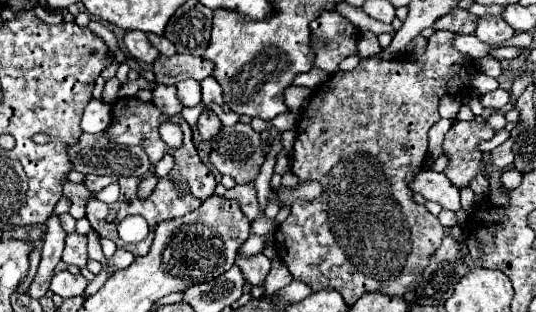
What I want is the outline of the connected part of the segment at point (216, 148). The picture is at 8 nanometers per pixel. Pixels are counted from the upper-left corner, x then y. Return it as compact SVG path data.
M244 122L224 126L212 138L210 162L220 174L232 176L238 184L254 182L264 164L260 134Z

